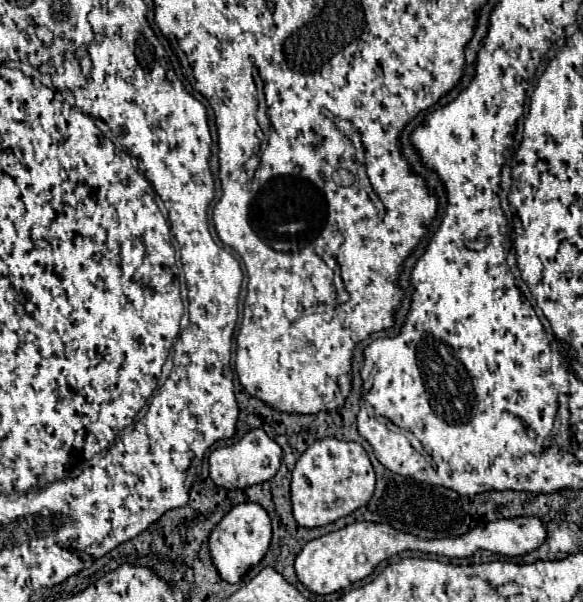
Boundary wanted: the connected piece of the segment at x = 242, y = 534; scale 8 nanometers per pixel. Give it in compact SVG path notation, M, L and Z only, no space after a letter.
M241 503L233 507L209 535L209 555L219 577L227 583L239 583L247 569L257 565L271 543L271 519L267 511L257 503Z

